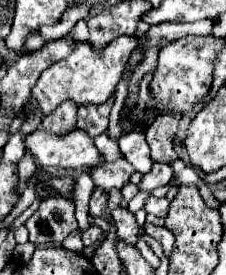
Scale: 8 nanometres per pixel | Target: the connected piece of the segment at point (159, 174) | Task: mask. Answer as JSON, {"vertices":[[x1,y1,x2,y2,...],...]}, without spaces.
{"vertices":[[153,164,151,172,147,172,141,182,139,182,139,190,151,192,157,186,165,186,169,184,169,180,173,178,173,168,167,164]]}

